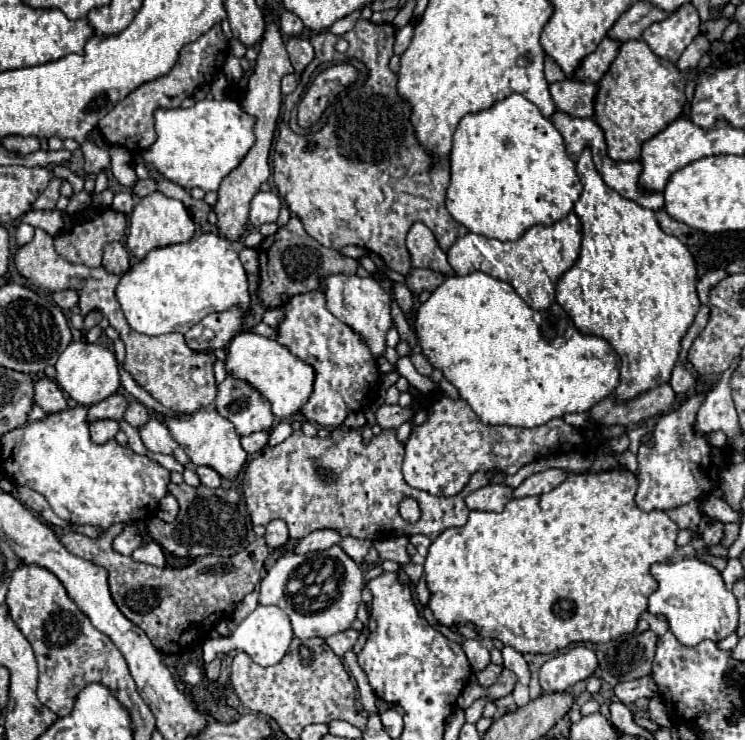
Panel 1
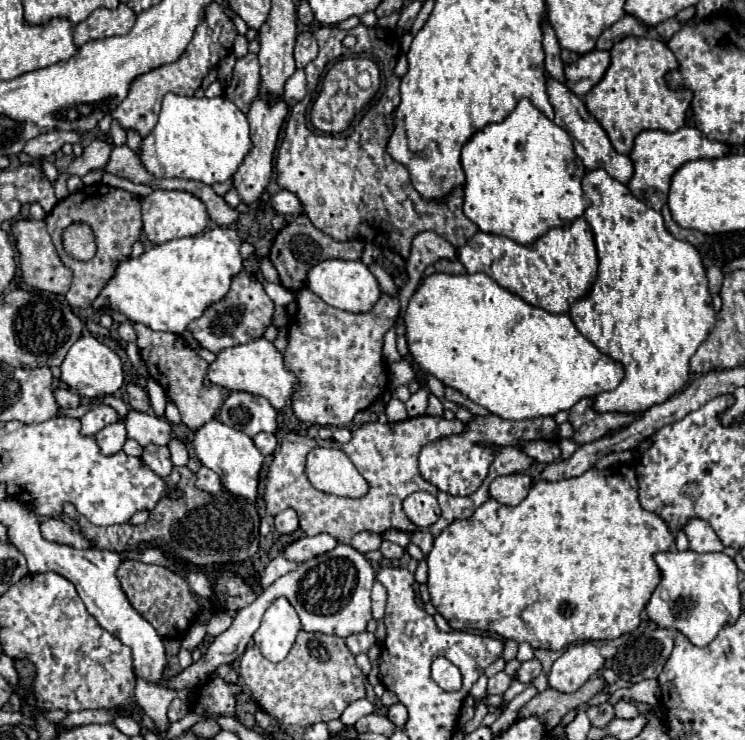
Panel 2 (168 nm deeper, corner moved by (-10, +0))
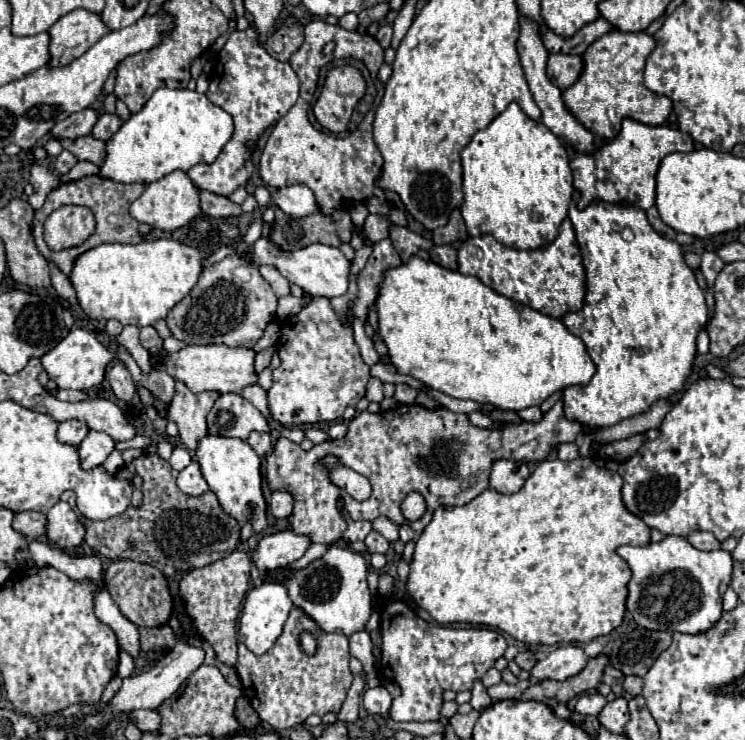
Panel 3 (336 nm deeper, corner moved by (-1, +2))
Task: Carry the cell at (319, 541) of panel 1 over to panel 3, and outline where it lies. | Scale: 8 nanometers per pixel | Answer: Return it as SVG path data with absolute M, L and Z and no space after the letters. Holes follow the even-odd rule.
M277 532L263 536L257 548L249 552L249 556L261 572L269 572L293 564L305 554L307 548L309 548L307 536L299 536L293 532Z

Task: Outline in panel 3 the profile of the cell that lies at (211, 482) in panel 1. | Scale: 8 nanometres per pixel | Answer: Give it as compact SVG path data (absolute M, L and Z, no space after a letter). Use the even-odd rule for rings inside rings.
M191 460L191 464L187 468L183 468L177 476L177 486L181 492L189 494L189 496L201 496L209 490L201 470L199 470L199 462Z

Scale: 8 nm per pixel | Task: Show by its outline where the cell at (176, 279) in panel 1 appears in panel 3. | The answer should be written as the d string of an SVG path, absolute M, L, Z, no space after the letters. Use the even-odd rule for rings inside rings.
M159 238L159 240L143 240L139 244L99 244L87 252L83 252L79 258L75 258L75 266L71 268L69 274L69 282L75 288L79 306L83 308L83 312L93 318L93 320L119 320L121 324L135 324L135 326L149 326L155 324L157 320L165 318L167 312L189 294L189 290L195 286L199 274L203 272L203 258L205 258L205 250L197 248L197 246L187 246L183 242L177 240L167 240L167 238Z

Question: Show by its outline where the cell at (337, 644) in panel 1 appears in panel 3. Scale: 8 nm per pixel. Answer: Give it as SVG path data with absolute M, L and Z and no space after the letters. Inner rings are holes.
M365 630L355 632L349 638L349 646L351 646L351 656L355 656L361 664L365 672L375 672L375 658L373 658L373 642L369 638L369 634Z

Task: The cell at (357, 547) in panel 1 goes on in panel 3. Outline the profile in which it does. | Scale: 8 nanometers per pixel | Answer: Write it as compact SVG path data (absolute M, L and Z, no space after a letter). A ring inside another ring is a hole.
M357 520L357 522L351 522L349 528L345 530L343 534L343 540L345 542L355 542L355 540L365 540L365 536L371 532L371 522L367 520Z

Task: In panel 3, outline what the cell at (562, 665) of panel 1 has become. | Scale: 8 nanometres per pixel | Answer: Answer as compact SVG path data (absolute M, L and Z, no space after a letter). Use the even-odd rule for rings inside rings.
M569 644L553 650L545 660L539 660L529 670L529 674L537 680L567 680L579 674L585 668L587 660L589 656L583 652L581 646Z

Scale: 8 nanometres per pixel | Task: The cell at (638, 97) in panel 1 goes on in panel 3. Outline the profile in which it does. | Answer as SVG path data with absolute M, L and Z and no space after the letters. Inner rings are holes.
M611 30L597 38L583 52L583 70L573 86L563 90L565 108L595 136L611 140L621 130L623 118L633 118L641 124L661 126L671 114L671 100L653 94L643 84L643 68L647 56L655 48L655 38L645 32L619 32Z

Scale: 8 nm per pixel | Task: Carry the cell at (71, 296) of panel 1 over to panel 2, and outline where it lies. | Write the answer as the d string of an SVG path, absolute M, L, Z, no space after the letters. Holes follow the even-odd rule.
M102 182L92 184L92 186L84 186L78 192L70 194L68 198L64 198L62 202L56 204L54 212L50 212L46 216L46 226L48 226L48 232L52 236L52 242L60 254L62 262L74 272L74 280L72 280L72 286L66 294L66 300L74 308L86 308L86 306L92 306L96 296L100 296L104 284L108 282L108 278L112 278L116 264L120 264L120 260L130 256L132 244L140 238L140 232L142 232L140 198L132 196L126 190L110 188ZM76 222L88 224L94 232L98 252L90 262L80 262L80 260L68 256L68 252L64 252L64 244L62 244L64 228L68 228L70 224L76 224Z

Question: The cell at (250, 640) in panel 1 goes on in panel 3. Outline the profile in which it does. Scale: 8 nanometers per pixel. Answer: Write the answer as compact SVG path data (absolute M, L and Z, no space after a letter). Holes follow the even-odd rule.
M265 582L261 586L255 586L247 592L243 610L241 610L241 626L239 626L239 640L253 652L253 654L265 654L275 640L279 638L283 624L289 616L289 610L293 608L293 602L287 596L287 588L277 582Z

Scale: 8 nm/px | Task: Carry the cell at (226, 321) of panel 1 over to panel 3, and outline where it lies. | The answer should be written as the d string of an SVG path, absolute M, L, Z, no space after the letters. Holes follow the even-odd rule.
M227 256L203 270L199 282L191 288L191 294L171 308L165 322L173 338L185 344L253 348L253 344L263 336L267 324L273 320L275 310L277 296L273 294L269 282L259 274L259 268L239 256Z

